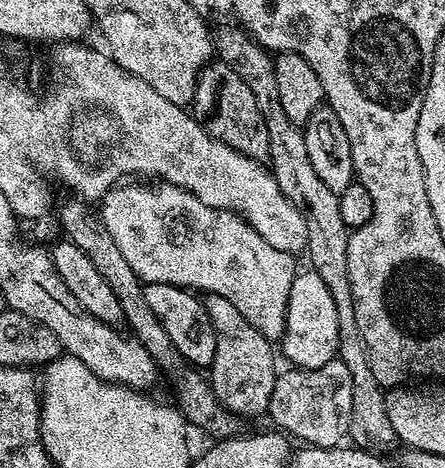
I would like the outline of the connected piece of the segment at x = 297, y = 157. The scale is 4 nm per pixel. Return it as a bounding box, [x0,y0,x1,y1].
[213,29,396,451]

